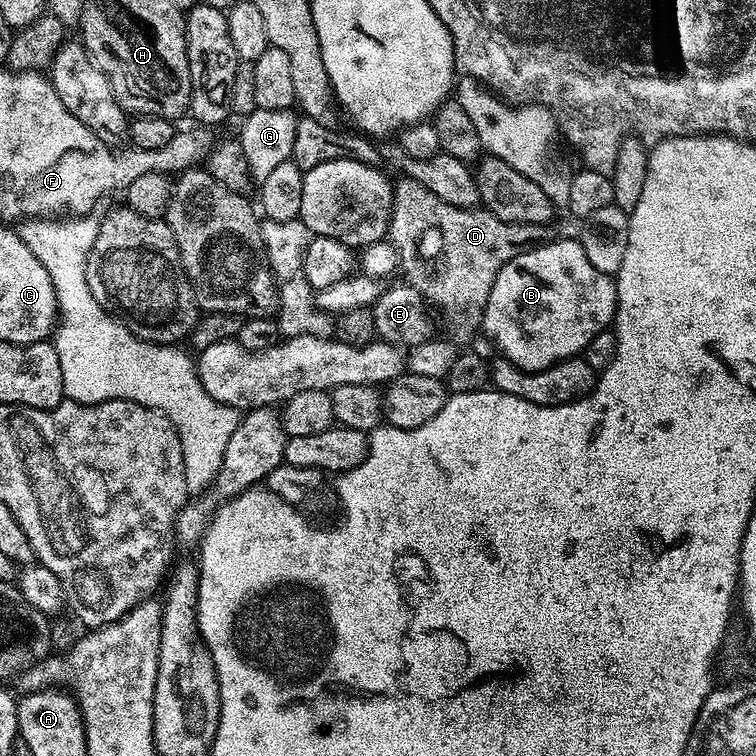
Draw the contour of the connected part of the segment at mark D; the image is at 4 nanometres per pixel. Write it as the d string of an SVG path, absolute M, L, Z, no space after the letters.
M397 179L393 187L387 239L396 248L403 283L420 292L425 305L440 311L453 341L468 340L484 323L486 302L498 270L518 254L545 243L543 225L515 224L487 210L450 206L422 182Z

